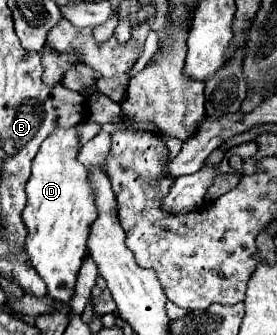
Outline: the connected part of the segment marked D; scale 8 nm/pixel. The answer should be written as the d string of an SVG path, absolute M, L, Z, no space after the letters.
M57 127L41 145L37 157L33 159L33 169L31 169L31 179L27 183L27 207L23 211L23 221L29 229L27 241L25 241L25 251L35 267L35 271L41 275L41 279L47 285L47 295L51 295L57 301L67 303L73 293L75 293L75 283L77 283L77 273L83 263L83 257L87 253L87 231L91 229L91 223L95 221L95 197L91 191L91 179L87 179L87 167L77 161L81 143L77 131L71 129L61 129Z

